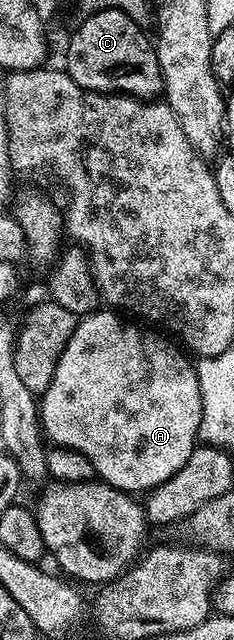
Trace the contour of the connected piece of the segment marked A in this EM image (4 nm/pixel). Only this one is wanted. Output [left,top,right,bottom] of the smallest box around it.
[39,309,202,493]

